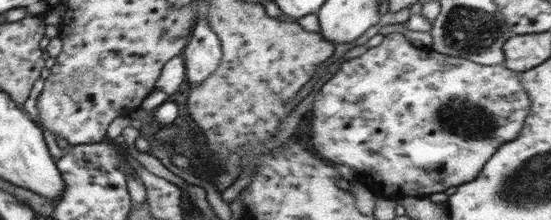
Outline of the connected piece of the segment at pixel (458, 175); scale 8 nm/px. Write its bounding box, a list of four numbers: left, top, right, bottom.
[310,32,530,200]

